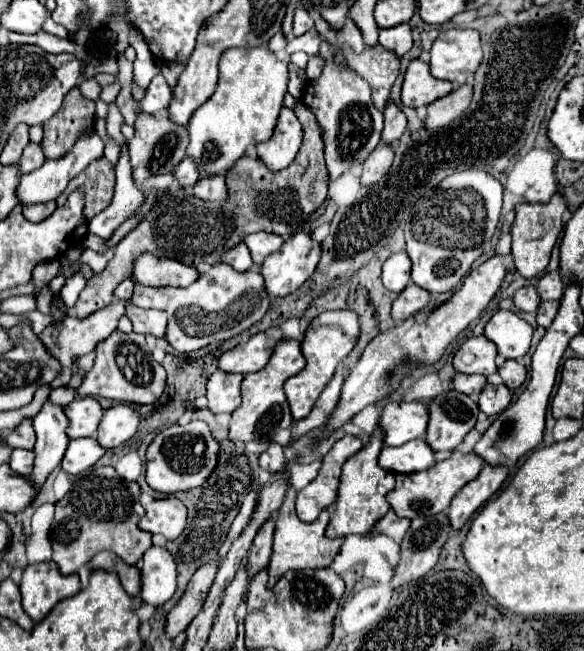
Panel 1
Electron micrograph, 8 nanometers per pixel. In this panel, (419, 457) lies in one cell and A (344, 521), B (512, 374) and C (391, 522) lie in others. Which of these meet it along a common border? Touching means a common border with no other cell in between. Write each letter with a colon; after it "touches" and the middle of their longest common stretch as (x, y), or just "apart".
A: touches (380, 465)
B: apart
C: apart

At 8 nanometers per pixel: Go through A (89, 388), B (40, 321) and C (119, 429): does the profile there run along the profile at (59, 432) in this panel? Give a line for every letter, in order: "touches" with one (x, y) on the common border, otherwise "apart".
A: apart
B: apart
C: apart

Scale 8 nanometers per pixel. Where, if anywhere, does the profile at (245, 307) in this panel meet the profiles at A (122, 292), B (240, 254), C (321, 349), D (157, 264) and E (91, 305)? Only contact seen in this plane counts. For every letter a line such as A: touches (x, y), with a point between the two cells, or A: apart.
A: touches (133, 289)
B: touches (235, 268)
C: apart
D: touches (166, 285)
E: touches (210, 265)

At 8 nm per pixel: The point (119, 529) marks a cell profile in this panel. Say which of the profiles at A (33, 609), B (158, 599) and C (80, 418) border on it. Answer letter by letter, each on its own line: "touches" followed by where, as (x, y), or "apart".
A: touches (60, 571)
B: touches (145, 551)
C: apart

